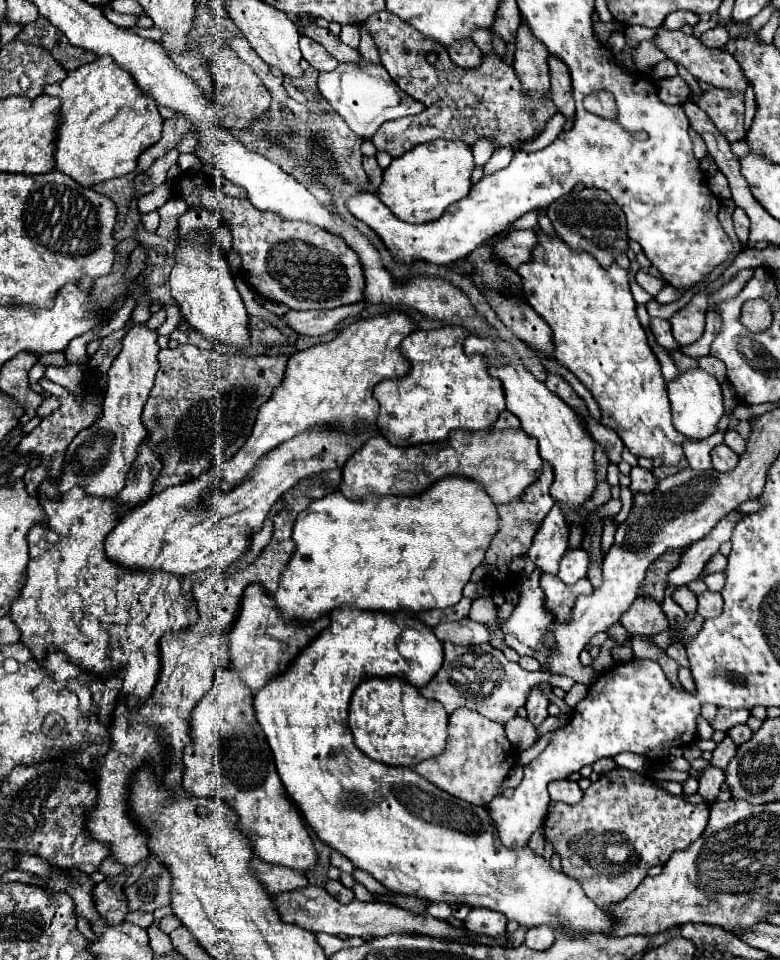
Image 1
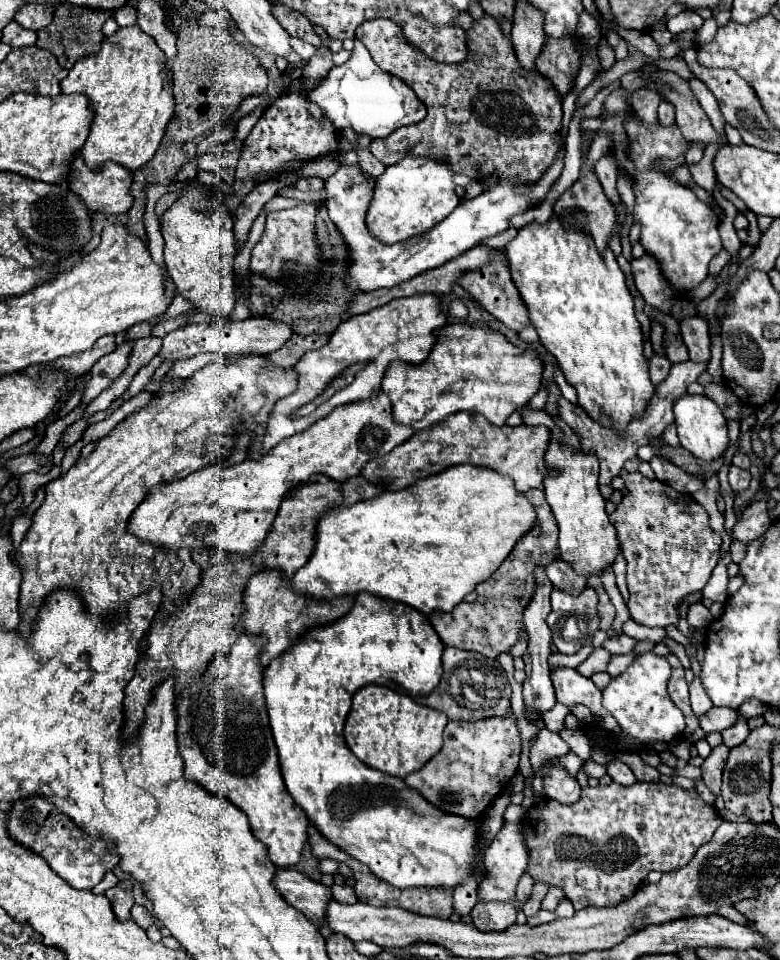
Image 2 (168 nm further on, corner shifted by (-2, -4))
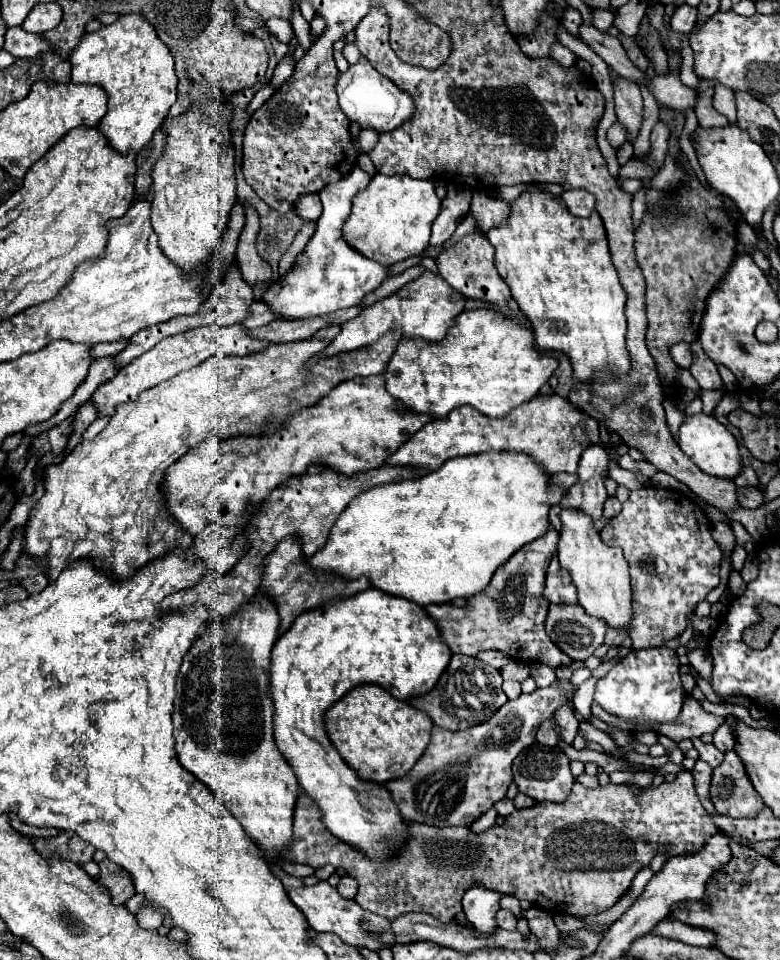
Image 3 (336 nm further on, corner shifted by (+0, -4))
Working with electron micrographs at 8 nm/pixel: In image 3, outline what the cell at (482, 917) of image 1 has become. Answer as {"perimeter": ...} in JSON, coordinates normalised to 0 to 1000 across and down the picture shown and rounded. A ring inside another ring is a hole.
{"perimeter":[[[640,948],[637,950],[637,965],[640,967],[647,967],[647,969],[660,969],[663,956],[653,948]]]}

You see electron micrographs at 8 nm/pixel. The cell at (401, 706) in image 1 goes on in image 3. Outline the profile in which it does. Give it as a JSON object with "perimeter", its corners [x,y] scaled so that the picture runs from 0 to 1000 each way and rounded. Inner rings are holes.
{"perimeter":[[[463,713],[442,723],[417,746],[419,765],[440,792],[465,810],[499,815],[517,810],[542,788],[553,771],[555,750],[524,731],[504,727],[483,713]]]}

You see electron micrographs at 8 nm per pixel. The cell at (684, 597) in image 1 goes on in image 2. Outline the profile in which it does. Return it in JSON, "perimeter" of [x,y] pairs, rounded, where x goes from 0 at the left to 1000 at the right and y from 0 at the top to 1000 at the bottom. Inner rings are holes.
{"perimeter":[[[886,629],[883,638],[881,638],[881,648],[886,654],[906,654],[917,644],[912,642],[912,638],[899,629]]]}

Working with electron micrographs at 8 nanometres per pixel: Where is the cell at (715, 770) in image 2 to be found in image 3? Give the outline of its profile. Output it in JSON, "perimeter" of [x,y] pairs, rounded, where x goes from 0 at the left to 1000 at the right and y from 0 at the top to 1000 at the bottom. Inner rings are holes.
{"perimeter":[[[894,792],[894,796],[891,796],[891,800],[886,802],[886,806],[888,806],[888,810],[891,810],[891,821],[894,821],[894,827],[896,827],[899,835],[901,835],[901,840],[904,840],[904,844],[906,844],[909,848],[919,848],[919,850],[924,850],[924,848],[919,846],[919,842],[914,840],[912,829],[909,829],[909,817],[912,817],[914,800],[912,800],[906,794]]]}

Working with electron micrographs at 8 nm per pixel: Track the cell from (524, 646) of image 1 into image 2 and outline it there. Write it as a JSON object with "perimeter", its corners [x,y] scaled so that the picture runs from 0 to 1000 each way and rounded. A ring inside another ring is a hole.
{"perimeter":[[[717,696],[717,698],[706,700],[706,706],[712,710],[709,715],[712,715],[714,731],[724,733],[729,740],[737,733],[747,733],[763,746],[781,744],[771,735],[771,719],[758,710],[758,706],[750,706],[740,698],[732,698],[732,696]]]}

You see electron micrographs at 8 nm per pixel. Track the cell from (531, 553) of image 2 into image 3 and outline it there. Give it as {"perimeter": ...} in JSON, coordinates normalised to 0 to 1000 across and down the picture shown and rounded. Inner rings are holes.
{"perimeter":[[[704,546],[694,560],[673,567],[647,588],[642,588],[627,610],[604,621],[599,629],[588,633],[588,640],[578,640],[578,629],[545,633],[560,648],[560,654],[578,679],[612,683],[619,677],[645,677],[658,688],[668,690],[699,690],[709,696],[732,692],[732,685],[727,685],[727,681],[722,681],[699,660],[699,644],[704,635],[704,627],[696,621],[699,594],[704,583],[714,577],[714,565],[717,554]]]}

